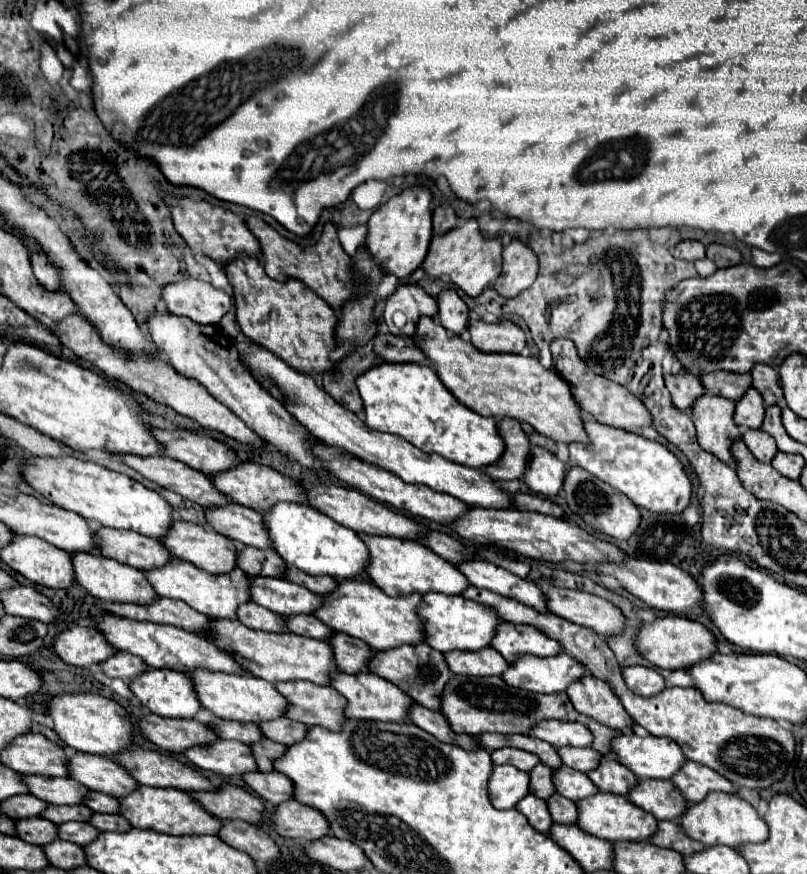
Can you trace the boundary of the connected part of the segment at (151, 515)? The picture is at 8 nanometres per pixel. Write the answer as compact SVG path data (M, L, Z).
M29 457L23 467L23 477L27 477L27 483L51 503L75 511L87 521L97 521L103 527L131 529L147 537L163 539L175 523L173 505L169 505L169 501L165 501L157 491L89 461L79 461L75 457Z

